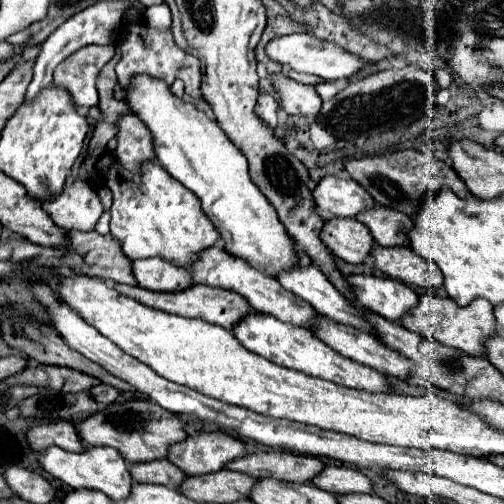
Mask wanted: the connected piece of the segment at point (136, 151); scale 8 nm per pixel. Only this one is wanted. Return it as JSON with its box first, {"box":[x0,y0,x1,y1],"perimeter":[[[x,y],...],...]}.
{"box":[118,116,154,174],"perimeter":[[[122,116],[118,122],[118,162],[130,170],[132,174],[140,174],[144,162],[152,162],[154,154],[154,138],[148,126],[136,116]]]}

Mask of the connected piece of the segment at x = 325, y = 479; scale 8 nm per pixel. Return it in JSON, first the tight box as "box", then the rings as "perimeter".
{"box":[312,464,372,494],"perimeter":[[[326,464],[318,476],[312,478],[312,484],[330,492],[330,494],[350,494],[350,492],[364,492],[370,494],[372,486],[370,480],[352,468]]]}

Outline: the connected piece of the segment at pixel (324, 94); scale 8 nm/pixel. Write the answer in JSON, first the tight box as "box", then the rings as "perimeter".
{"box":[316,82,340,100],"perimeter":[[[320,82],[320,84],[316,84],[316,92],[322,100],[330,100],[332,96],[336,96],[340,92],[340,88],[336,82]]]}

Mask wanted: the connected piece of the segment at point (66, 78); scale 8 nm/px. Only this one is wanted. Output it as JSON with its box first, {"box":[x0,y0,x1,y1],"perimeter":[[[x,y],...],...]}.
{"box":[54,46,114,106],"perimeter":[[[84,46],[56,66],[54,84],[68,88],[74,104],[98,106],[96,78],[112,58],[114,46]]]}

